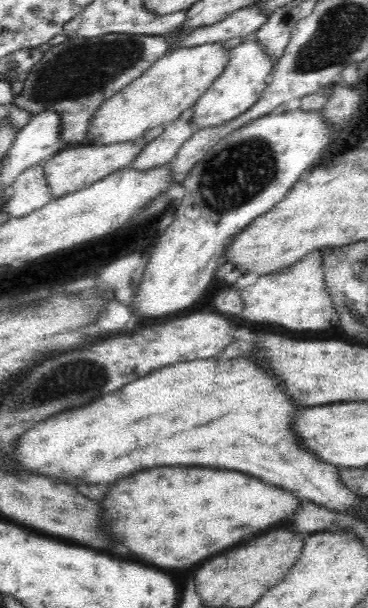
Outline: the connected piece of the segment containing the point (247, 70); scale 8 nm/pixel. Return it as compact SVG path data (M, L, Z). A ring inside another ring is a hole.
M252 36L246 37L244 44L230 49L228 66L220 78L212 82L212 86L205 90L205 94L192 107L190 124L194 130L206 130L206 128L218 128L232 120L242 116L244 112L252 109L256 102L260 101L263 92L268 86L273 63L261 51Z

